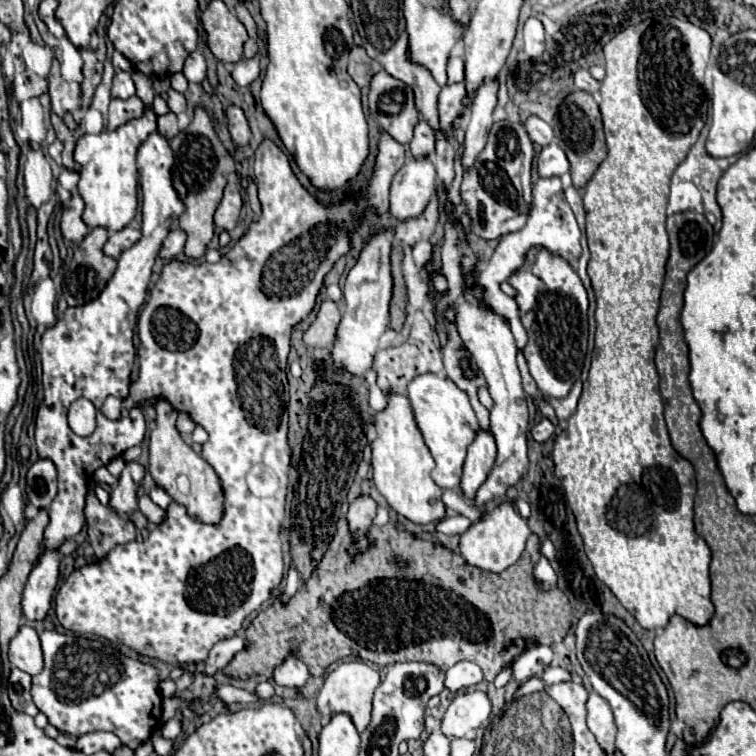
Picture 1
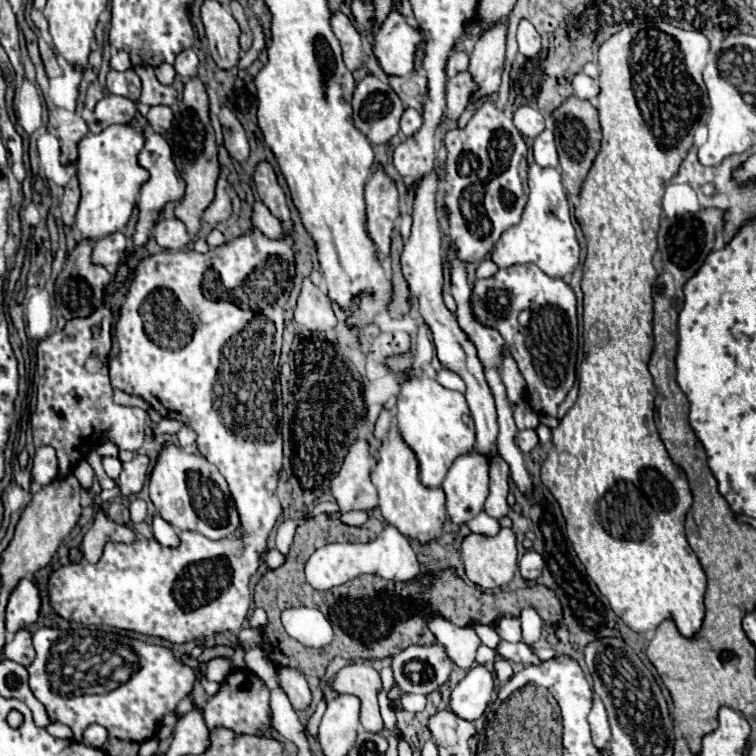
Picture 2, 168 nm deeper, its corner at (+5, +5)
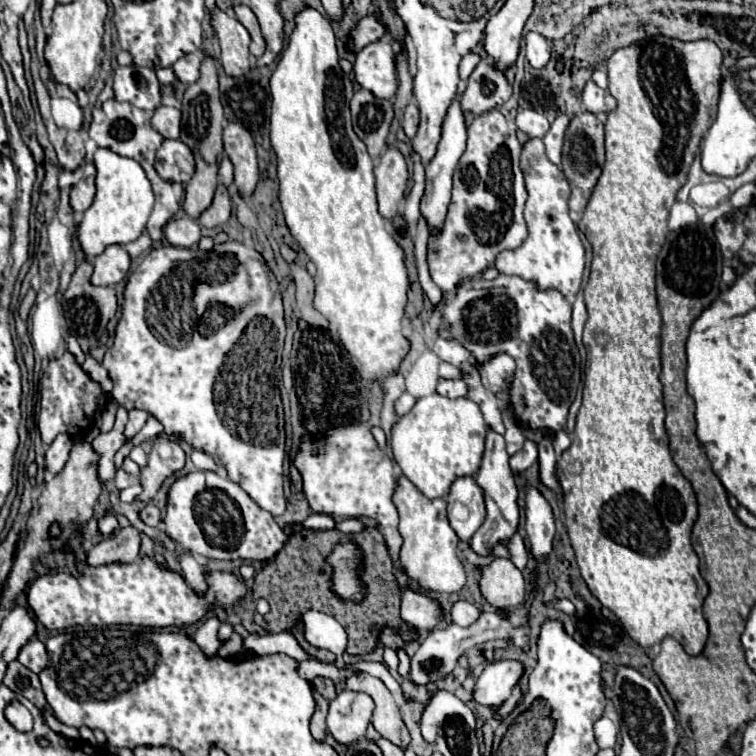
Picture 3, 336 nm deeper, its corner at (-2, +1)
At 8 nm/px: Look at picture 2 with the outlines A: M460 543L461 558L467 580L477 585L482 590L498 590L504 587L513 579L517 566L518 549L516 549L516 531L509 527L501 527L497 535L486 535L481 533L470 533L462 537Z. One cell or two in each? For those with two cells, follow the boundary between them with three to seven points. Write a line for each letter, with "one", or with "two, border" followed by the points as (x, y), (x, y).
A: one

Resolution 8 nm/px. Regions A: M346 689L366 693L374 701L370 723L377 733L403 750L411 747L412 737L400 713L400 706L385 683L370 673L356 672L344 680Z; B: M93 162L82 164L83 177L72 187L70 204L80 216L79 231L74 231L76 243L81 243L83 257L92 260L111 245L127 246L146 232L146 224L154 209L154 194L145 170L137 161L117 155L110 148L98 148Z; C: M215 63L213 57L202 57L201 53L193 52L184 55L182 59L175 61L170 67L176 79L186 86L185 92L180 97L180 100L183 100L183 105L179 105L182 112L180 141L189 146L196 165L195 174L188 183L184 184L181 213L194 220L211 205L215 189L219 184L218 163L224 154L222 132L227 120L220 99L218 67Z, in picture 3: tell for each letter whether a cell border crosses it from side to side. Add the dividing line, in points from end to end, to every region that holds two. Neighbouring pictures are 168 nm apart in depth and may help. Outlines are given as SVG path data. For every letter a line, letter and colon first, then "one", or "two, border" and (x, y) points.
A: one
B: two, border (93, 161), (95, 167), (95, 193), (88, 207), (79, 215)
C: two, border (202, 57), (198, 77), (186, 86)

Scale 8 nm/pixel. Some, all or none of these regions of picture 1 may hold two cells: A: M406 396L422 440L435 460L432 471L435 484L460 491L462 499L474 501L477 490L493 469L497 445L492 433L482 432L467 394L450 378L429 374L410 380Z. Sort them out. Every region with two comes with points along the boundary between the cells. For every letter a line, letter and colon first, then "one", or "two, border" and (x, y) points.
A: two, border (481, 430), (466, 447), (458, 490)

